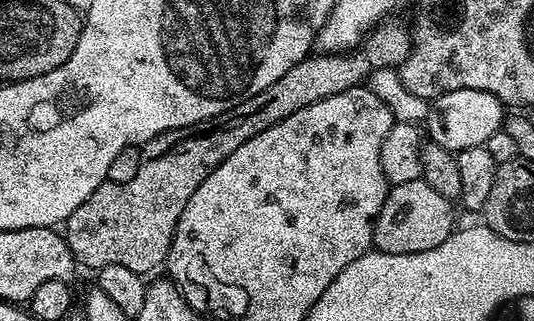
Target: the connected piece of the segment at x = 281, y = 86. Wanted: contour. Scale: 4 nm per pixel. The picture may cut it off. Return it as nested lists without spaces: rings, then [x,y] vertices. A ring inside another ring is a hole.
[[[387,17],[377,24],[367,34],[366,38],[358,44],[356,49],[351,49],[345,53],[311,53],[306,58],[301,59],[280,81],[272,81],[268,89],[256,93],[256,97],[245,99],[240,105],[228,109],[211,119],[200,121],[191,127],[181,127],[160,133],[152,137],[152,141],[143,143],[140,150],[142,160],[140,170],[132,181],[123,183],[104,182],[76,209],[76,213],[68,216],[64,224],[64,238],[66,244],[70,246],[75,260],[86,267],[101,269],[108,265],[124,265],[124,269],[132,269],[139,273],[154,271],[161,268],[166,262],[170,246],[176,233],[176,225],[180,221],[180,213],[184,213],[184,205],[192,201],[192,193],[200,189],[204,177],[228,157],[228,153],[236,153],[244,141],[256,137],[256,133],[264,133],[272,125],[276,125],[284,117],[296,113],[296,109],[304,109],[304,105],[316,105],[316,101],[324,101],[324,97],[332,97],[336,93],[344,93],[348,89],[365,84],[369,80],[373,71],[379,71],[385,67],[397,68],[406,54],[410,51],[412,42],[408,34],[408,27],[395,17]]]

